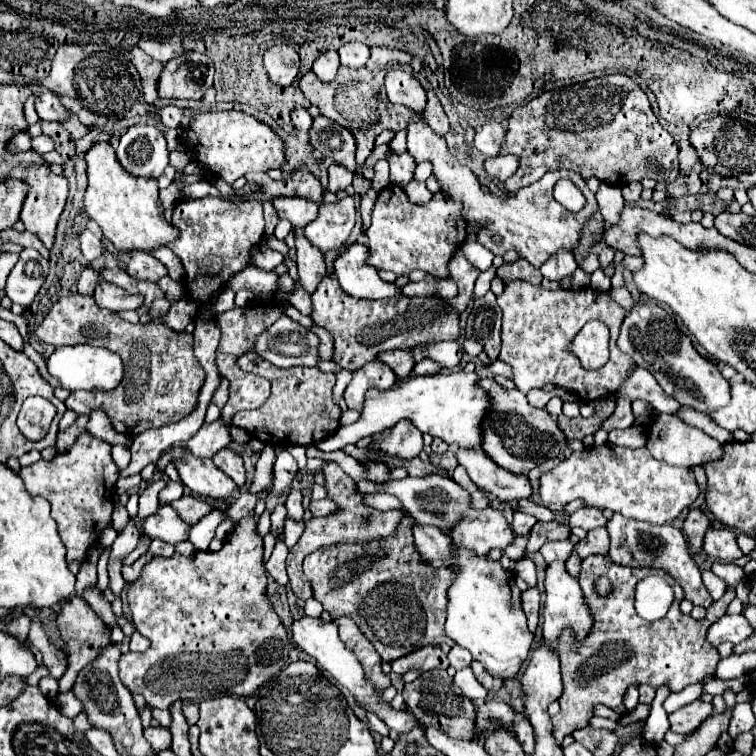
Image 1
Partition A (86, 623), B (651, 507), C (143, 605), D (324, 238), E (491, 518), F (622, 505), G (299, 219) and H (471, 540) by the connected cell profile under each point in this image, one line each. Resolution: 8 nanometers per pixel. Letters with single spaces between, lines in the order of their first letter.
A
B F
C
D
E H
G

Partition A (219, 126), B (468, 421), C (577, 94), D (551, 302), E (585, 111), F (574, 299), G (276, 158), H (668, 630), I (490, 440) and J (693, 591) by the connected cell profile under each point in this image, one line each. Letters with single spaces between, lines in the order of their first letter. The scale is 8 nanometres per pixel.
A G
B
C E
D F
H
I
J

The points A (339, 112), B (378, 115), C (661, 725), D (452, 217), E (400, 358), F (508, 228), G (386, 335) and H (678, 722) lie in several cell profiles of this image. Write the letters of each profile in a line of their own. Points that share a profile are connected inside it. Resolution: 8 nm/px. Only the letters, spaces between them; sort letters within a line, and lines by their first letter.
A B
C
D
E
F
G
H

